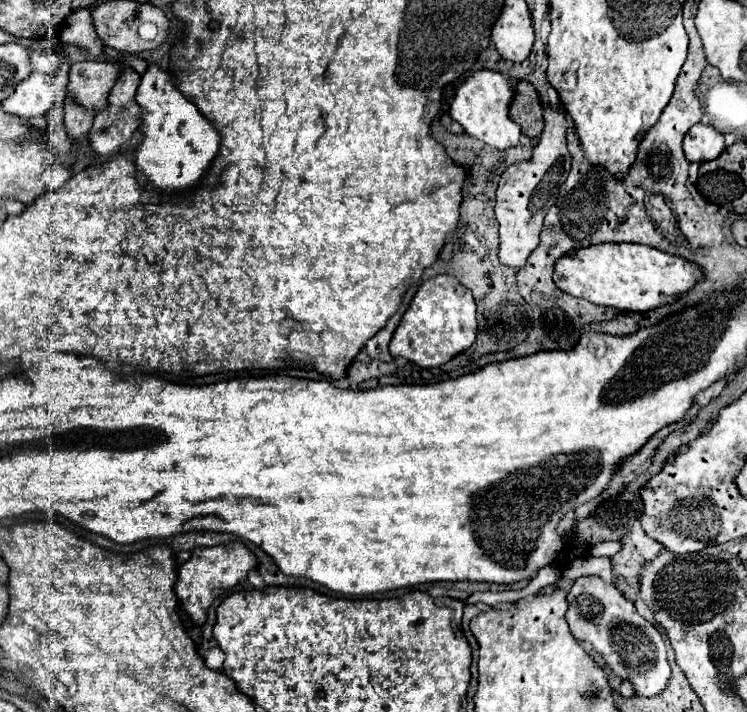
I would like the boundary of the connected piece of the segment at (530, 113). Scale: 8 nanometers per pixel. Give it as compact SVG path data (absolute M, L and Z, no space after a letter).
M527 80L517 82L511 118L521 126L521 132L529 138L539 136L539 132L543 130L543 106L537 96L537 90Z

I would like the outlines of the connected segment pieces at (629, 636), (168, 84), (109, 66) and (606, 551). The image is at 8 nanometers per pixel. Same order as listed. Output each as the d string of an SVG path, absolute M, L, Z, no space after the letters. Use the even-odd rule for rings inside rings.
M581 576L573 582L569 596L567 624L575 638L589 642L595 652L605 660L607 668L619 678L629 678L639 696L659 694L669 680L667 652L661 632L647 622L635 608L635 604L609 582L599 576Z
M151 64L141 76L137 96L143 114L141 114L141 144L137 142L135 166L143 174L141 180L151 188L159 188L165 192L187 190L197 186L205 176L211 160L219 150L217 130L199 114L195 104L191 104L177 88L173 88L173 80L169 72L157 64Z
M101 60L75 62L69 72L67 90L83 106L95 112L105 106L107 92L111 90L115 78L117 78L117 66L113 62L101 62Z
M606 541L594 544L588 551L591 557L611 556L613 557L622 548L620 541Z

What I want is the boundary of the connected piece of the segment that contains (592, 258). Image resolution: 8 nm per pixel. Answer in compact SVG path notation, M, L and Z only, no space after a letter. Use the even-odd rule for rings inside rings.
M595 244L577 250L575 256L559 258L553 280L563 292L593 304L611 306L619 312L649 312L689 292L703 280L703 270L695 262L643 244Z

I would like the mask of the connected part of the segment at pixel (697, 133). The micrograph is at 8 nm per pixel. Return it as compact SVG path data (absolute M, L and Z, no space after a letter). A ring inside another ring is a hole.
M695 124L689 128L683 140L683 150L689 162L709 162L725 150L725 138L721 132L717 132L713 126L707 124Z

